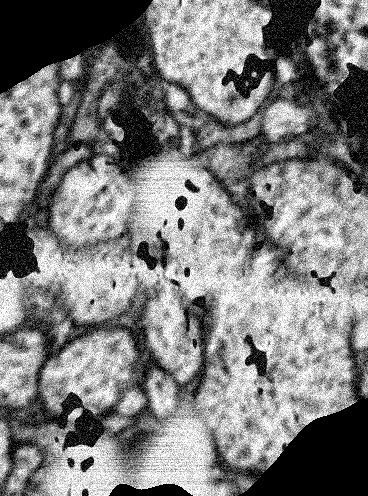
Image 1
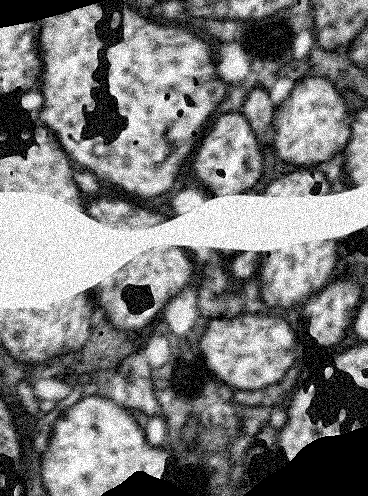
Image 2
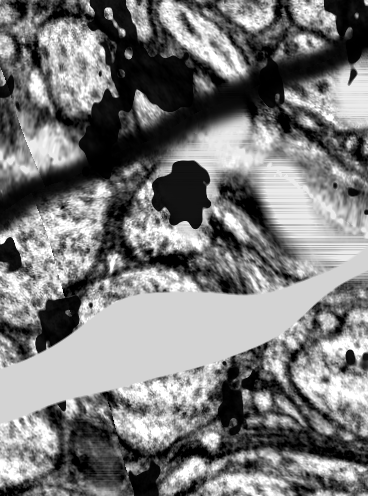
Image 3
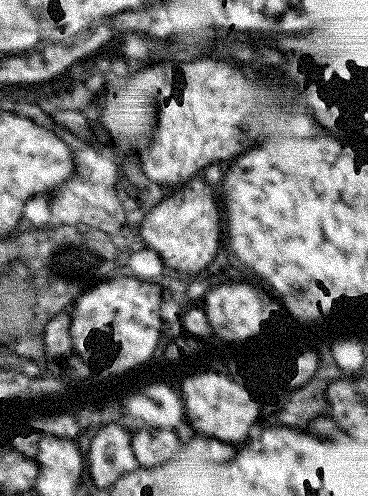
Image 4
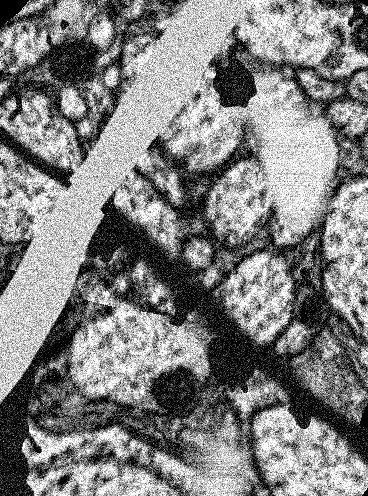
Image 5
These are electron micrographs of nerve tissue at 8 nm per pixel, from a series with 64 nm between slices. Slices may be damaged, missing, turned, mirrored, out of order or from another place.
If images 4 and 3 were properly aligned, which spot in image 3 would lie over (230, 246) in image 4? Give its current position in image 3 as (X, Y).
(118, 193)

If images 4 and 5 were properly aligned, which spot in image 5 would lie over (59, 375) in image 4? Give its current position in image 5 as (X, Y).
(320, 301)

